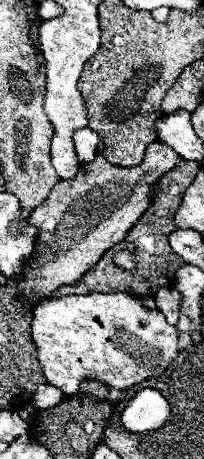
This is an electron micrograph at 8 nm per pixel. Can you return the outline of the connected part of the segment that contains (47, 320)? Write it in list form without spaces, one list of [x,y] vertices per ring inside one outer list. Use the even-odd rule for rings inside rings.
[[[68,294],[60,298],[46,298],[34,310],[32,340],[38,346],[38,360],[48,384],[60,388],[72,396],[80,392],[84,380],[96,380],[110,390],[126,390],[146,378],[160,376],[168,364],[178,356],[178,330],[168,324],[164,314],[154,308],[146,308],[142,300],[126,294]]]

